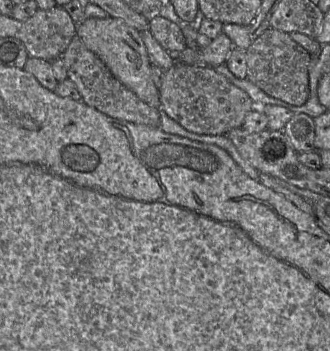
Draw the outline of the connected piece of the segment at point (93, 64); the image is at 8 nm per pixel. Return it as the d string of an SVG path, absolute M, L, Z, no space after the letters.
M76 35L59 58L67 69L68 79L76 84L82 101L87 105L115 119L147 126L159 126L160 110L140 100L134 92L123 85L105 63L85 46L80 37Z

